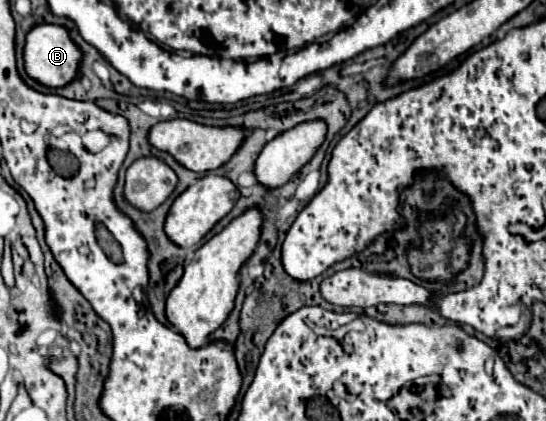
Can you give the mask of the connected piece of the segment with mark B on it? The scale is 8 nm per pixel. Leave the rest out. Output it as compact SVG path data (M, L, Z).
M43 23L33 27L27 33L27 43L25 43L25 71L29 77L35 81L47 85L47 87L65 87L71 81L77 79L79 67L81 67L83 51L79 45L69 37L67 27L63 25L51 25Z

